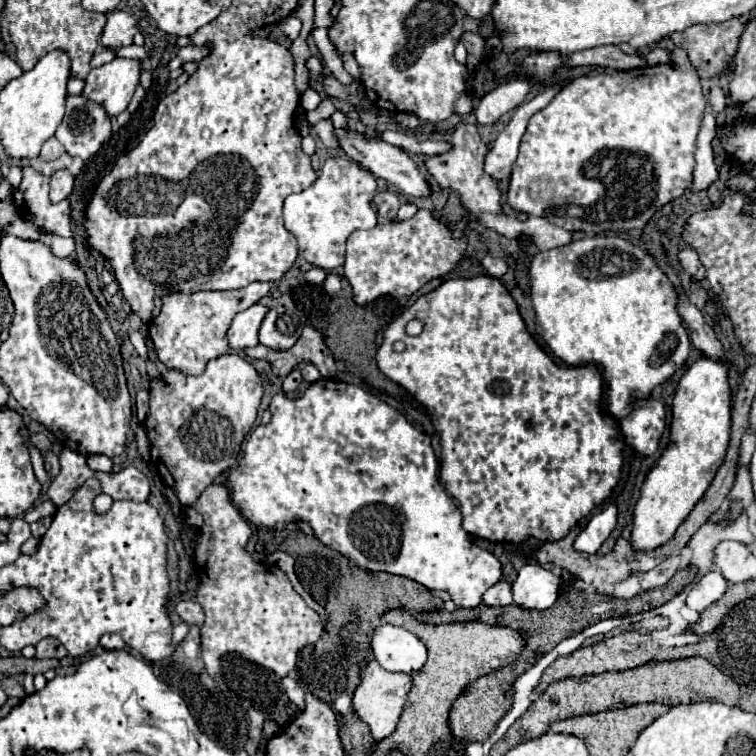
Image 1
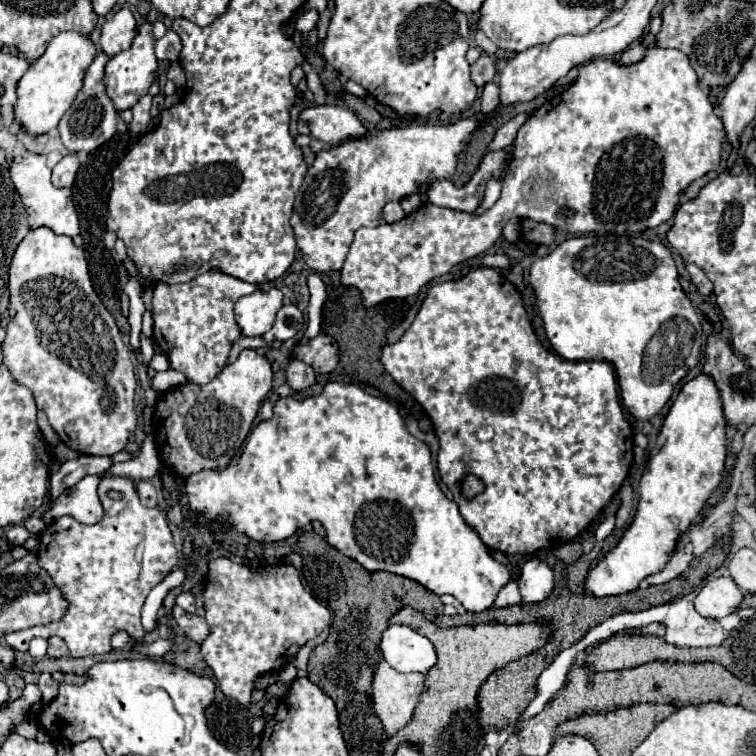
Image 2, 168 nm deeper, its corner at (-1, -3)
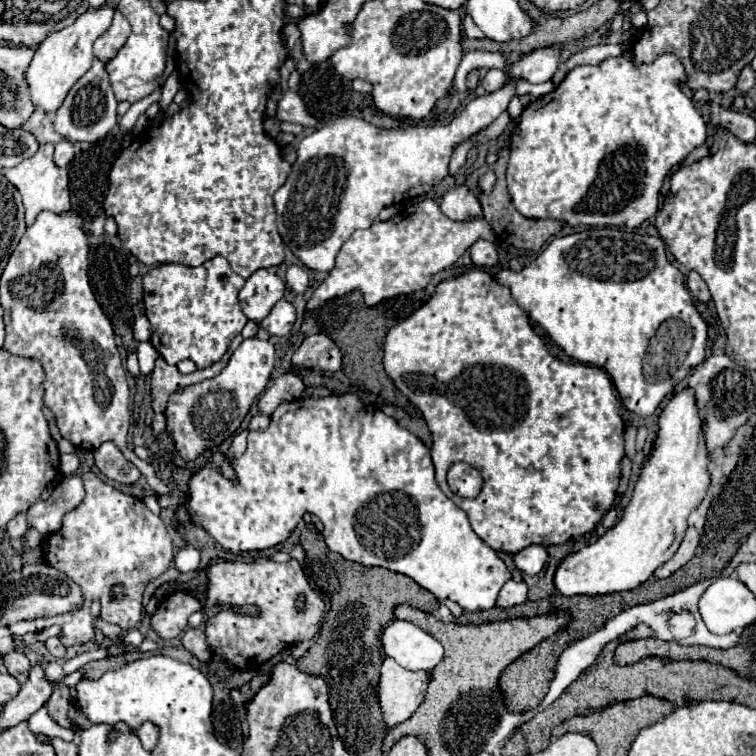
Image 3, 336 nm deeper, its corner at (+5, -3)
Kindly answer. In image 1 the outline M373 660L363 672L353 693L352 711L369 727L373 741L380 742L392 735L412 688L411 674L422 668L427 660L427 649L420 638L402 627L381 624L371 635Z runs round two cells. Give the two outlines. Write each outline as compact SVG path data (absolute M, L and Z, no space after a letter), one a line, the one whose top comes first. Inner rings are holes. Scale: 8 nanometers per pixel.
M381 624L371 635L373 658L386 671L413 674L427 660L427 649L420 638L402 627Z
M375 659L369 661L353 693L352 711L369 727L373 741L383 741L384 738L394 733L411 688L411 674L392 673L383 669Z

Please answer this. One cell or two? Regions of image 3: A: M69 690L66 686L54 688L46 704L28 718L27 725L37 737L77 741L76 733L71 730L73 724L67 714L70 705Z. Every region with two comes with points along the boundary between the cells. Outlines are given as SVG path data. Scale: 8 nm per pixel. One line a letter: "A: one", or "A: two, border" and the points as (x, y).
A: two, border (45, 705), (48, 715), (53, 720), (63, 727), (70, 729)

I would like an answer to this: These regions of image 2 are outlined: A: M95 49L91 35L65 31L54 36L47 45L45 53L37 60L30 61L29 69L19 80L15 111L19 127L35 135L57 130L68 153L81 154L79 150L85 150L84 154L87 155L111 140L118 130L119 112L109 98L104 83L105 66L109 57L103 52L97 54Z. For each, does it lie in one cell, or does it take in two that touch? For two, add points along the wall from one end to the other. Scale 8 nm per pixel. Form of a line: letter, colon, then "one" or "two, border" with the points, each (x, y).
A: two, border (96, 53), (85, 71), (80, 90), (60, 118), (57, 129)

